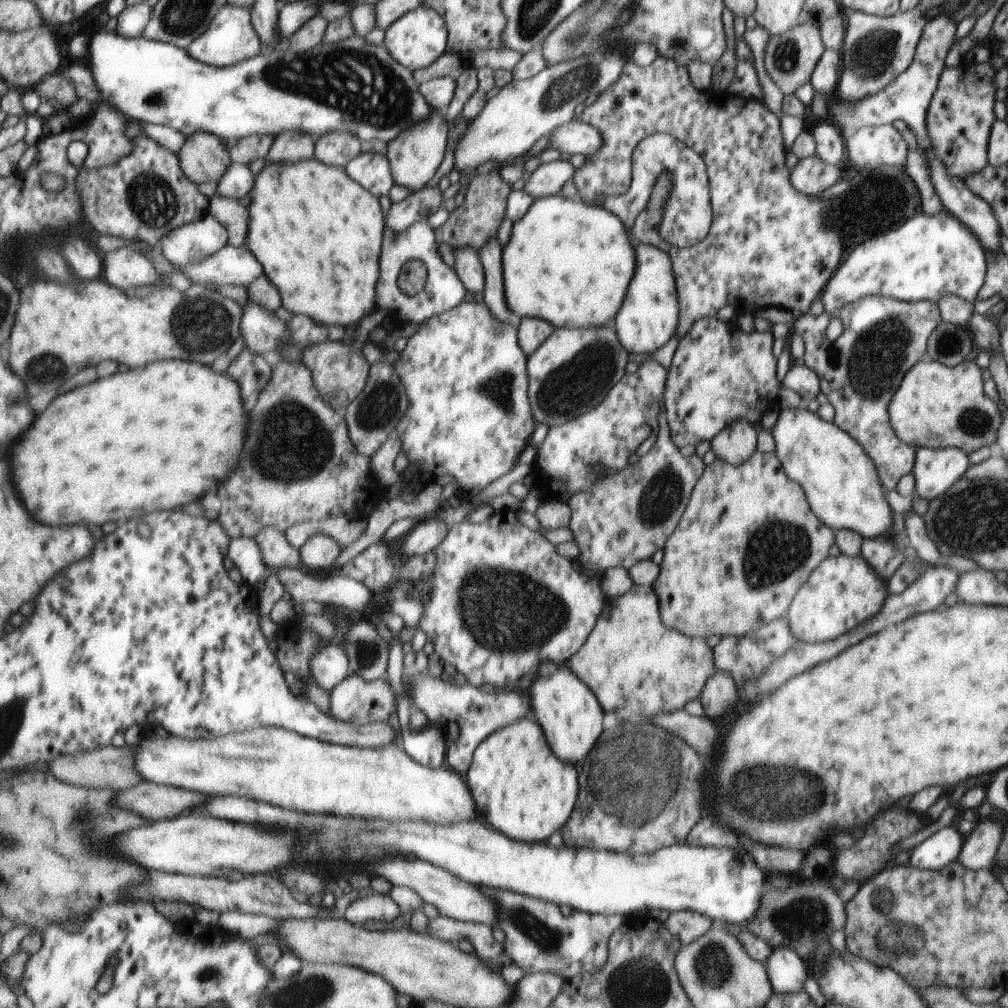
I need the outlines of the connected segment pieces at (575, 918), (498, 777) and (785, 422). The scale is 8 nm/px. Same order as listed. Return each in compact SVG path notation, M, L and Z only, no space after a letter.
M484 890L496 896L496 904L502 906L502 912L498 914L498 926L506 932L504 950L526 974L558 972L564 978L572 978L598 971L610 956L611 936L627 919L624 915L606 916L575 909L570 915L564 916L559 905L551 901L502 890Z
M532 715L528 716L488 736L476 748L472 764L464 777L471 788L472 796L475 797L476 811L487 825L492 824L492 828L500 828L500 832L508 832L512 840L546 842L550 834L554 834L568 822L570 812L576 806L579 784L576 782L574 766L570 766L566 760L560 760L556 756L550 744L546 744L546 738L542 734L543 728L540 728L540 724L534 720Z
M786 408L778 413L778 419L770 430L775 442L775 453L783 463L783 468L793 481L801 484L804 496L807 496L808 504L817 517L828 528L843 530L844 528L860 533L862 538L878 538L878 536L891 536L895 526L895 517L884 496L878 472L874 461L866 451L858 444L848 431L844 431L835 425L833 421L825 421L817 413L807 408Z

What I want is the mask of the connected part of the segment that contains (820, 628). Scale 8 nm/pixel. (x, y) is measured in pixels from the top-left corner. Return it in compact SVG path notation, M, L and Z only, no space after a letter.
M840 554L828 557L800 587L791 607L787 610L788 624L799 641L810 644L824 644L839 639L844 632L856 624L874 616L889 592L887 580L872 569L862 554L846 556Z

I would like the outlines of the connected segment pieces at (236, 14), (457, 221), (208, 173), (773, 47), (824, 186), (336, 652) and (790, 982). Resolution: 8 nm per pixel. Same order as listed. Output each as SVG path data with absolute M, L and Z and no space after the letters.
M228 4L222 8L210 30L192 43L189 52L196 57L196 60L217 67L234 66L260 56L263 53L264 44L255 29L255 17L252 16L254 14L252 10L254 10L253 5L238 7Z
M496 168L486 174L476 175L470 180L467 190L460 197L457 207L449 214L449 218L435 229L438 245L448 244L452 250L474 248L479 252L484 244L488 244L488 240L497 238L498 228L504 220L504 214L507 214L508 194L510 194L510 186L500 180Z
M200 131L190 136L179 154L184 172L200 186L208 182L219 185L233 163L226 143L212 132Z
M804 22L783 35L769 36L765 49L764 66L767 74L784 95L795 93L802 84L811 82L811 76L826 50L823 40L820 40L820 33L818 28L814 28L814 24Z
M817 154L799 159L792 170L791 183L806 196L818 196L840 180L840 172L844 174L846 167L830 165Z
M328 644L312 660L312 678L330 694L350 675L351 656L340 644Z
M776 946L766 958L767 972L771 975L776 994L794 994L804 988L804 982L810 976L810 967L786 946Z

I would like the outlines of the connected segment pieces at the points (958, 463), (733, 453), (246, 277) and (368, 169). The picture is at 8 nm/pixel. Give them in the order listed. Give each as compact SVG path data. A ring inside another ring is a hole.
M920 447L915 455L915 493L934 500L958 483L968 468L966 453L960 448Z
M744 419L734 420L711 440L711 450L718 459L738 465L755 454L756 430Z
M231 244L214 256L198 264L178 266L193 284L210 284L210 286L232 285L251 287L265 275L265 268L254 252L246 247Z
M360 152L347 166L348 174L376 196L386 196L392 188L392 172L387 156L380 152Z

